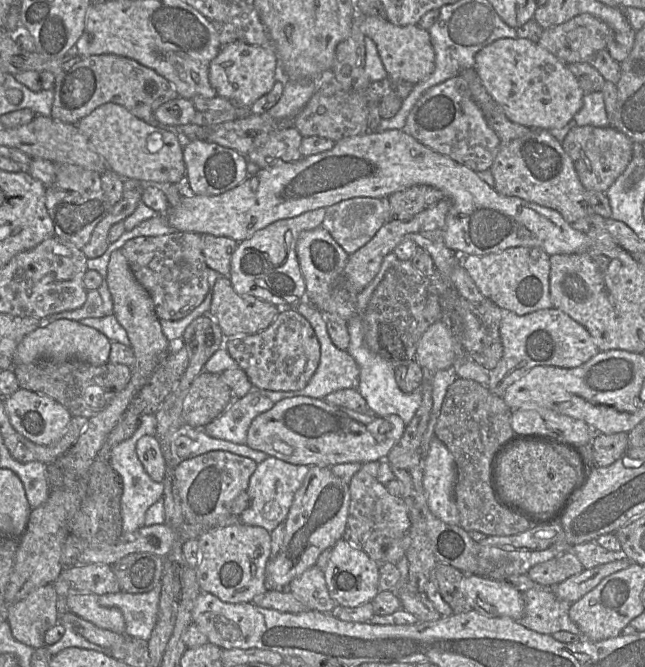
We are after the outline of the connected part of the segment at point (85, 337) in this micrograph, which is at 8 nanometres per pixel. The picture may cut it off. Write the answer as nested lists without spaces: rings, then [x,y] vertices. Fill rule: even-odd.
[[[58,319],[46,326],[40,326],[26,335],[19,343],[13,358],[13,366],[29,364],[39,360],[79,360],[92,365],[109,362],[111,340],[95,328],[82,325],[79,321]]]

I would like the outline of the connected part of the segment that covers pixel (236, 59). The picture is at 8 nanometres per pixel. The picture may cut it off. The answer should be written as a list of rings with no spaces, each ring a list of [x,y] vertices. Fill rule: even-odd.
[[[232,42],[223,45],[209,65],[209,82],[217,94],[247,109],[267,94],[278,79],[280,79],[280,65],[277,53],[271,45]]]

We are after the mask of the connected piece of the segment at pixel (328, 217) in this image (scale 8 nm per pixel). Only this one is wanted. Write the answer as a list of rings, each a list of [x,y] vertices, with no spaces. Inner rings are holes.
[[[353,197],[327,207],[321,227],[351,255],[367,244],[388,220],[386,199]]]

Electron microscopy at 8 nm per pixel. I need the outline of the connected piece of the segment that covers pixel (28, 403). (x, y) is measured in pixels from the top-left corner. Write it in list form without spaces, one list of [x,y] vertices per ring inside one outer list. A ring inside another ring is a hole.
[[[19,388],[5,398],[5,409],[13,428],[39,445],[57,441],[72,419],[69,410],[56,400]]]

